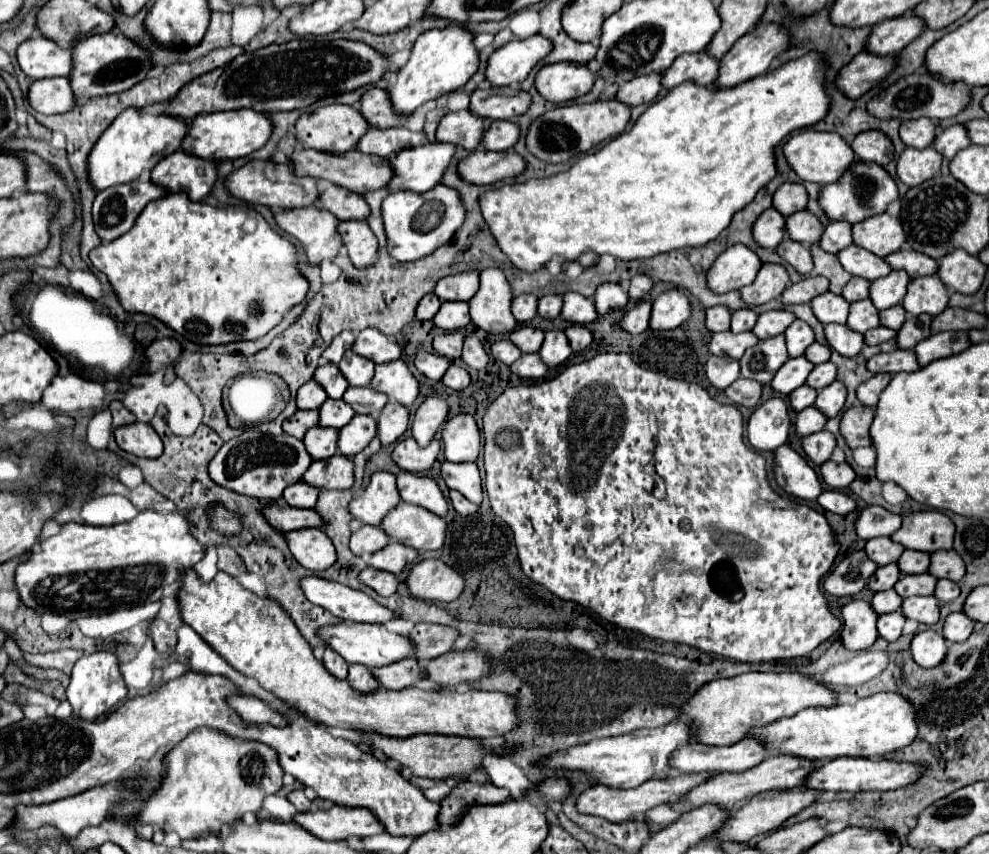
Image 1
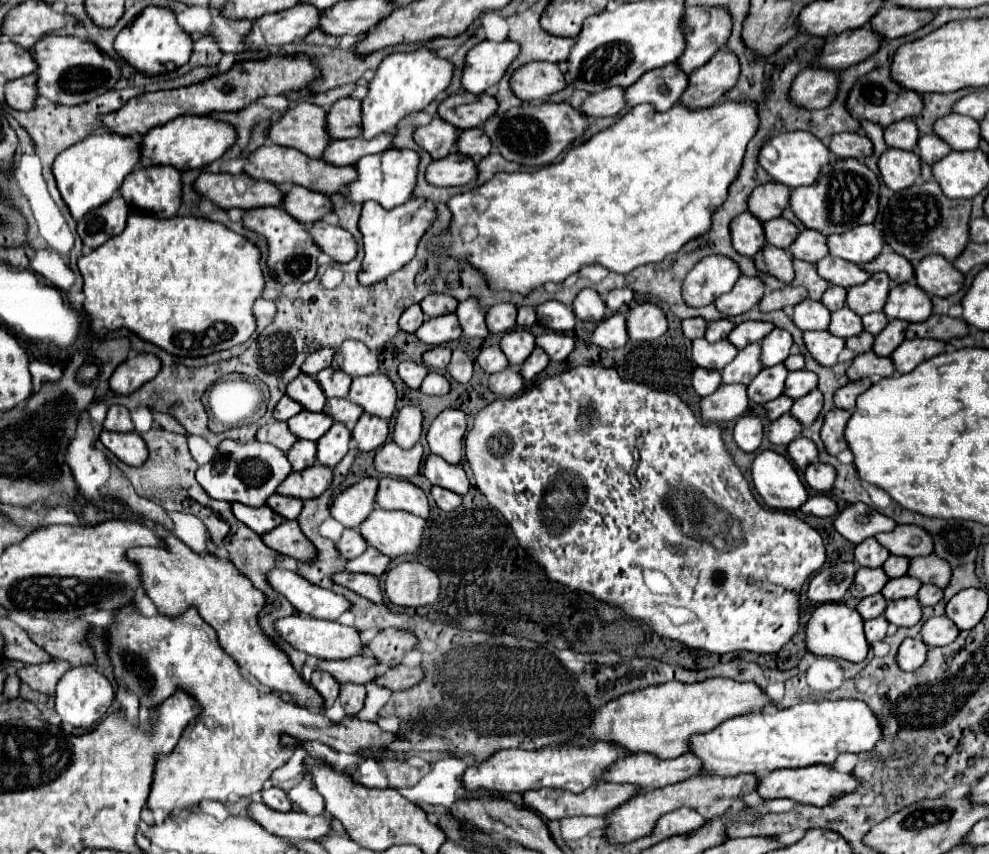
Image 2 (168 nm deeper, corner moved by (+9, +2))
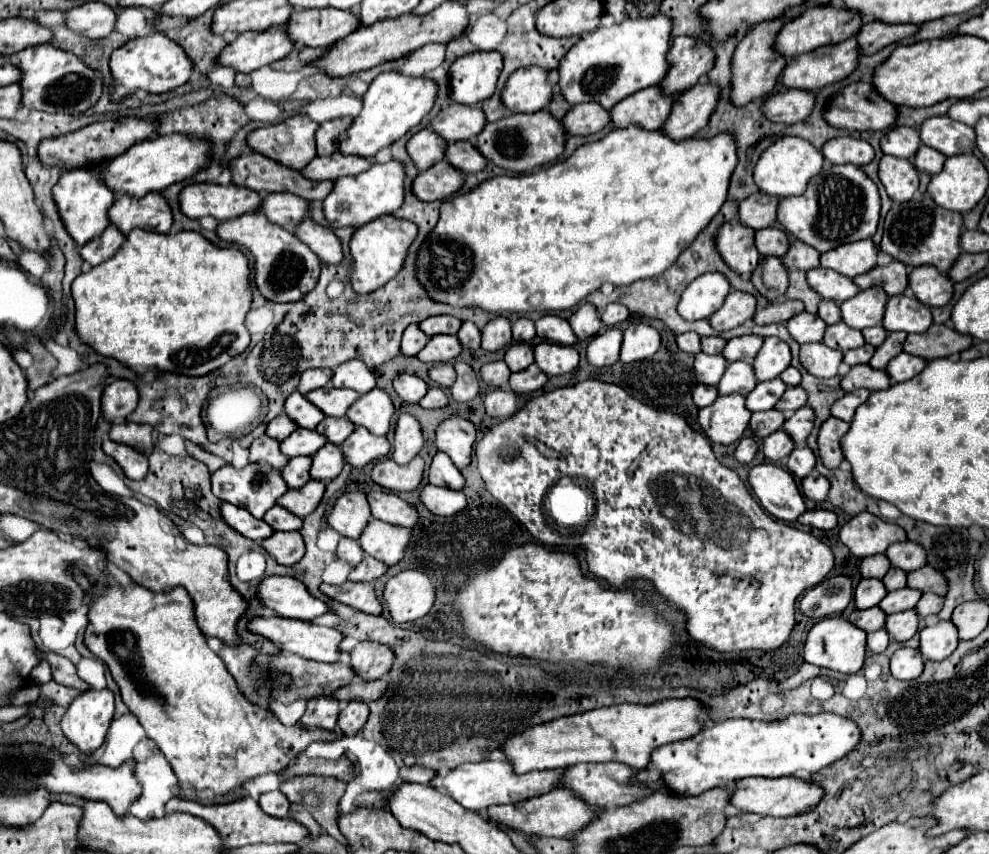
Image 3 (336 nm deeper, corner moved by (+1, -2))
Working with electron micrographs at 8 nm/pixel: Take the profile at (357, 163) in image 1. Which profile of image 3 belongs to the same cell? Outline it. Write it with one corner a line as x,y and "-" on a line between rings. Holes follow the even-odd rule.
256,151
240,155
238,159
232,161
230,165
232,169
232,183
240,185
240,187
248,187
254,191
266,191
266,193
274,193
274,191
290,191
294,195
300,195
308,201
316,201
316,199
324,199
330,191
332,191
332,183
328,181
320,181
320,183
312,183
310,179
304,179
304,175
300,175
300,171
284,167
272,159
268,159
266,155
260,155

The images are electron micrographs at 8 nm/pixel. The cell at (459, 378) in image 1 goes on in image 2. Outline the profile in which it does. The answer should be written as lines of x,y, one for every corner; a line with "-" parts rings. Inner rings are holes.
430,371
420,385
420,391
424,395
446,395
450,391
450,383
444,375
440,375
436,371

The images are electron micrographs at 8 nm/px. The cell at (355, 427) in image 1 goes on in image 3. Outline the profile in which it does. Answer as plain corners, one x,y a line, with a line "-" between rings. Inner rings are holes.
326,443
326,445
312,457
310,475
312,475
312,479
332,481
334,477
340,475
342,467
344,467
344,455
342,455
340,447
334,445
334,443

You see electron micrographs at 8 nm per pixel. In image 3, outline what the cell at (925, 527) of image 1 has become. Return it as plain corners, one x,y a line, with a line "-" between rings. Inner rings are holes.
908,539
904,543
892,543
892,547
888,547
886,551
886,557
894,567
900,567
906,573
926,565
924,549
918,543
912,543

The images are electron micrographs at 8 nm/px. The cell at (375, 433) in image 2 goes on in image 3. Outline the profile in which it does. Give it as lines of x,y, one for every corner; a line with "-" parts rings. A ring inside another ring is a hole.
356,427
342,443
342,453
352,467
364,467
380,457
386,457
390,453
390,443
384,435
372,435
366,427

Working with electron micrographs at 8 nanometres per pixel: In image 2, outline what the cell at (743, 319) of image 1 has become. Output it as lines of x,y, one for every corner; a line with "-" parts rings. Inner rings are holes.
720,319
720,321
716,321
716,323
708,323
704,339
708,339
710,343
720,341
720,339
726,339
728,333
732,331
732,327
734,327
734,325
732,325
730,321
726,321
726,319

